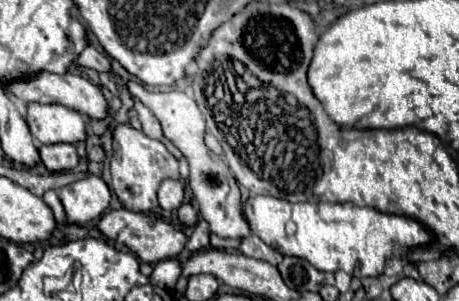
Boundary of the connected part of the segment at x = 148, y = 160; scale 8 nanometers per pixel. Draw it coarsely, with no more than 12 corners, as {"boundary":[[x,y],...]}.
{"boundary":[[113,128],[111,178],[123,208],[157,206],[159,184],[179,180],[161,140]]}

